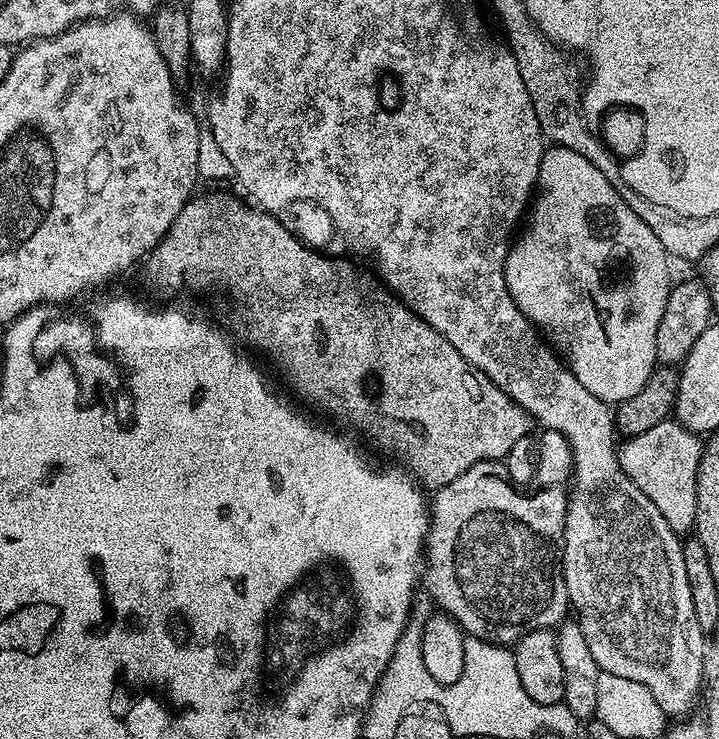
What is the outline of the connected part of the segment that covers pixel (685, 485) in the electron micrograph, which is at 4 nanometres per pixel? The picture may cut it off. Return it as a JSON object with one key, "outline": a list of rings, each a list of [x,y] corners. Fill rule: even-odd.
{"outline":[[[675,418],[658,422],[658,426],[650,426],[646,434],[627,437],[618,448],[620,469],[640,485],[646,498],[658,506],[668,525],[678,534],[687,533],[696,523],[696,483],[703,449],[701,437]]]}

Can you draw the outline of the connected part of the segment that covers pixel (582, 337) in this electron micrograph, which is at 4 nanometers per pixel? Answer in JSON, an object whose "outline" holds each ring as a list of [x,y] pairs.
{"outline":[[[559,146],[545,147],[542,162],[538,166],[534,196],[535,199],[531,201],[530,211],[526,216],[526,223],[523,225],[524,233],[522,228],[504,259],[506,286],[510,290],[510,298],[514,298],[518,310],[522,310],[524,317],[536,325],[543,339],[567,361],[578,382],[582,382],[582,386],[586,386],[586,390],[590,390],[594,398],[604,401],[609,406],[634,398],[634,394],[638,394],[638,390],[642,390],[642,386],[648,384],[648,379],[658,367],[656,359],[658,322],[662,322],[662,310],[666,310],[666,298],[674,283],[674,277],[668,273],[669,254],[662,246],[662,242],[658,242],[658,234],[654,234],[654,230],[650,230],[650,226],[646,226],[646,222],[642,222],[642,218],[638,218],[638,214],[630,210],[628,203],[618,194],[618,190],[614,190],[614,186],[606,182],[598,166],[594,166],[594,162],[586,162],[586,158],[582,158],[582,154],[574,150]]]}

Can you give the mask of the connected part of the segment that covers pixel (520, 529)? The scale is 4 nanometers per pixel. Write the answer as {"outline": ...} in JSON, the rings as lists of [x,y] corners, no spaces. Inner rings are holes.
{"outline":[[[561,432],[541,433],[540,435],[540,461],[536,464],[536,493],[533,496],[527,496],[524,492],[519,492],[512,485],[512,480],[508,477],[508,472],[503,467],[503,463],[494,460],[483,460],[474,466],[470,466],[470,470],[466,470],[466,474],[458,474],[458,478],[454,478],[454,482],[450,482],[447,486],[439,489],[435,493],[436,497],[430,500],[430,519],[428,522],[428,539],[426,541],[426,563],[422,569],[423,587],[428,587],[428,592],[441,604],[443,611],[451,616],[461,629],[468,636],[477,636],[480,640],[489,640],[492,644],[501,646],[515,645],[526,634],[530,634],[539,628],[555,629],[564,623],[570,612],[568,602],[568,591],[566,590],[566,578],[564,577],[564,562],[562,559],[562,549],[564,546],[564,519],[566,518],[566,510],[568,509],[568,492],[566,484],[564,488],[564,479],[569,479],[570,473],[573,471],[572,448],[568,445]]]}

